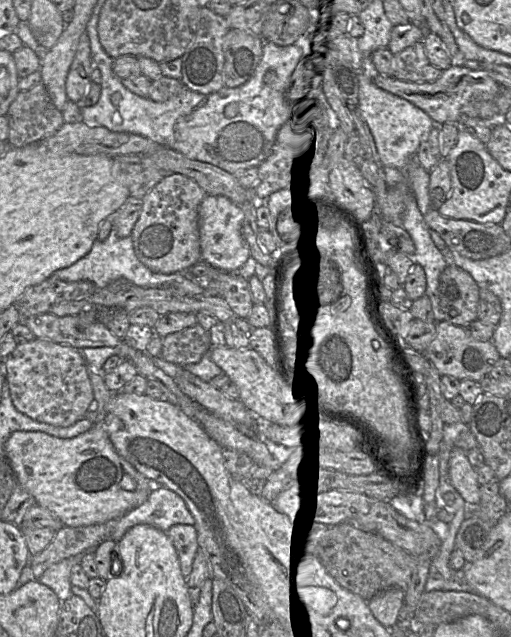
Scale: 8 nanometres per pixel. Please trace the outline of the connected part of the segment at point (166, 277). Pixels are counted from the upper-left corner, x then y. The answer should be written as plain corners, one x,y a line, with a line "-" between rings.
114,226
104,241
95,240
87,255
76,261
74,264
55,271
51,276
66,281
74,282
87,280
93,282
98,289
106,287
112,281
119,278
126,278
135,285
141,287
167,287
171,283
184,280
183,272
171,274
155,273
144,265
136,256
131,236
120,238
116,234

